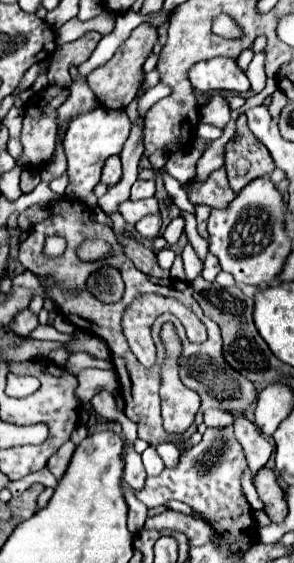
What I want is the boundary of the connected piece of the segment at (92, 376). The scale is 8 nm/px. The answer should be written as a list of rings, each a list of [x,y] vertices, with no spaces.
[[[86,368],[78,372],[78,388],[76,398],[82,406],[86,406],[92,396],[96,396],[102,390],[110,390],[116,394],[118,390],[118,376],[114,370],[98,370],[98,368]]]

